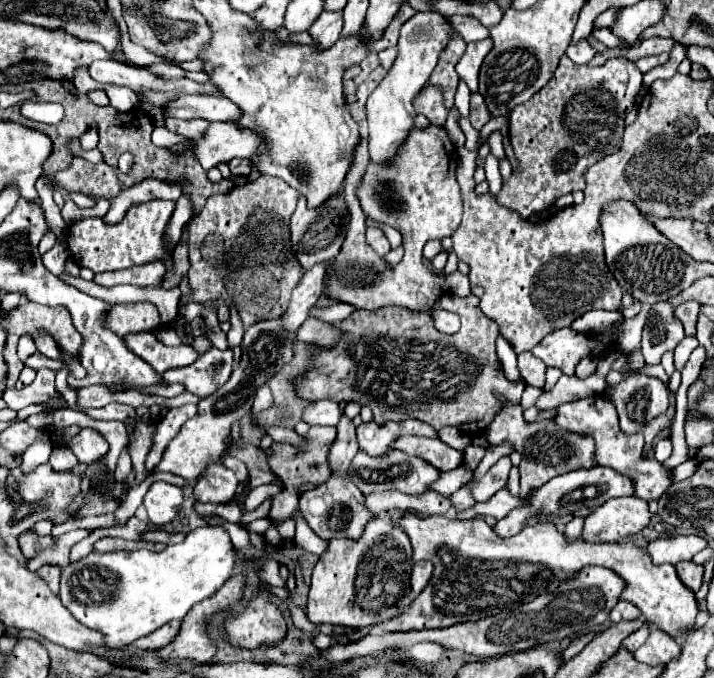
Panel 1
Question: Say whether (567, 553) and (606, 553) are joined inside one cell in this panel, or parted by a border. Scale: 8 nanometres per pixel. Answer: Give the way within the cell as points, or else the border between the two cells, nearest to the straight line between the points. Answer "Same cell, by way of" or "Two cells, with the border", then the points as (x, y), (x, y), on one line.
Same cell, by way of (587, 557)

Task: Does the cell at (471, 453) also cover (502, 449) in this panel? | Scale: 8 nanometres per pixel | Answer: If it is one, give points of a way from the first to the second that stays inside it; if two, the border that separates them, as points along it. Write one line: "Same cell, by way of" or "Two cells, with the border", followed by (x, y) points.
Two cells, with the border (472, 471), (474, 471), (478, 467), (479, 463), (485, 456), (486, 447)

